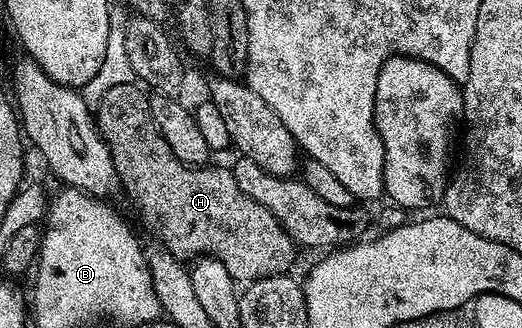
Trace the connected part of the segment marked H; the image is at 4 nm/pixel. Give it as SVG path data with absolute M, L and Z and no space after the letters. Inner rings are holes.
M133 82L106 90L100 103L95 105L94 115L100 136L110 150L110 158L114 158L114 170L120 179L120 188L128 195L129 202L136 207L145 230L160 243L157 245L185 262L201 256L218 258L237 282L251 282L262 276L287 273L291 269L288 267L296 260L298 245L276 221L274 214L270 214L266 206L254 202L254 198L238 190L238 182L234 182L231 167L193 166L174 158L174 150L166 146L166 138L162 138L152 121L151 110L149 93L139 83Z

